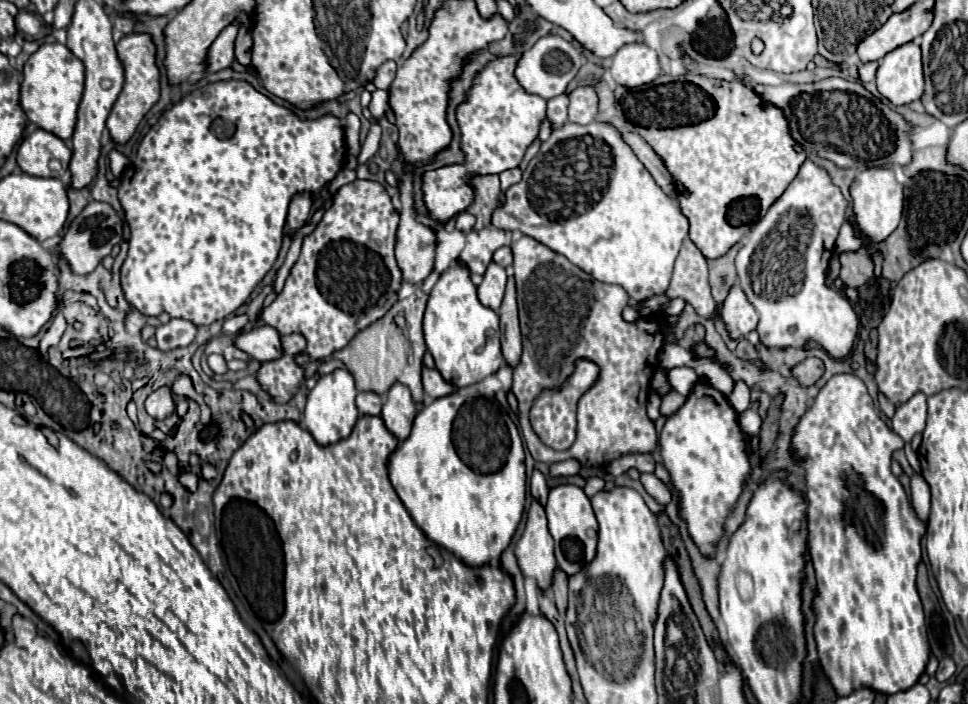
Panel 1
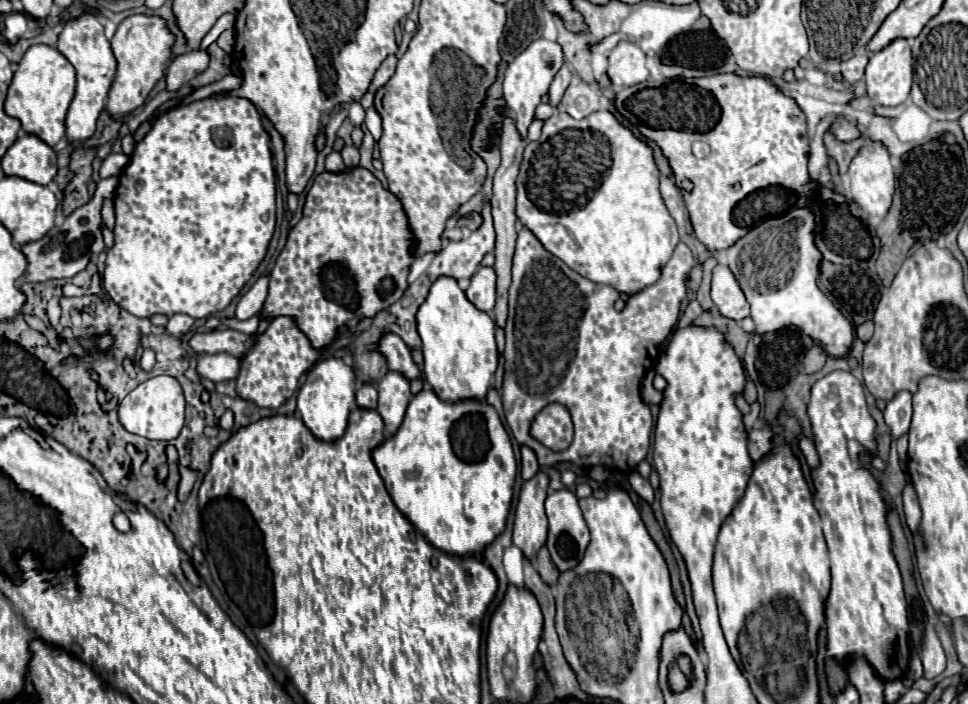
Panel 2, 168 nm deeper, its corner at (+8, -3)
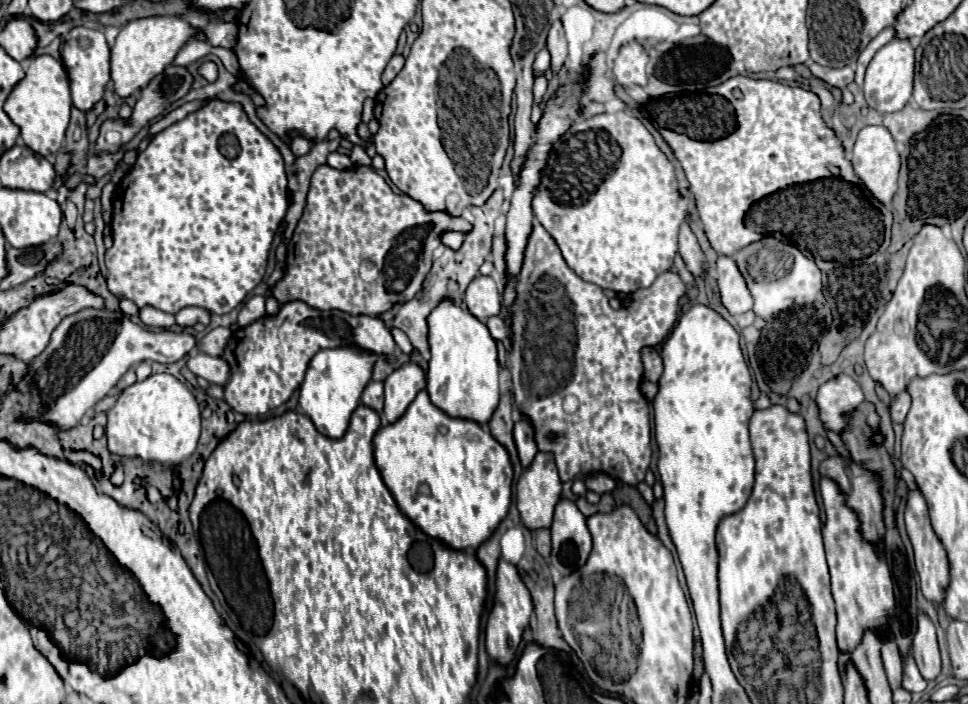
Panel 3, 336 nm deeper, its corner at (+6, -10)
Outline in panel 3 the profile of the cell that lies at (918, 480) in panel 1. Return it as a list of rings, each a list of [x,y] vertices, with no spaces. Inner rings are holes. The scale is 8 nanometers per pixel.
[[[914,490],[908,494],[908,502],[906,502],[906,530],[914,548],[914,560],[916,560],[916,570],[920,576],[920,588],[926,600],[940,604],[944,600],[946,588],[950,584],[950,566],[948,566],[948,556],[946,550],[940,542],[940,538],[936,536],[930,518],[928,518],[928,508],[926,508],[926,500],[922,496],[920,490]]]

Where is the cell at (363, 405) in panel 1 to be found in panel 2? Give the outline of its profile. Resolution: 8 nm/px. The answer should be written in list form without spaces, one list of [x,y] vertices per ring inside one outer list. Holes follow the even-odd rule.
[[[362,385],[356,391],[356,405],[362,409],[376,409],[376,399],[378,399],[378,393],[374,385]]]

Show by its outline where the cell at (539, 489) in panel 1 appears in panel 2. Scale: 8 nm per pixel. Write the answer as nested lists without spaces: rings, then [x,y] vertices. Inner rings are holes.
[[[522,447],[522,479],[524,481],[530,481],[536,473],[538,473],[538,461],[536,461],[536,455],[532,449],[528,447]]]

